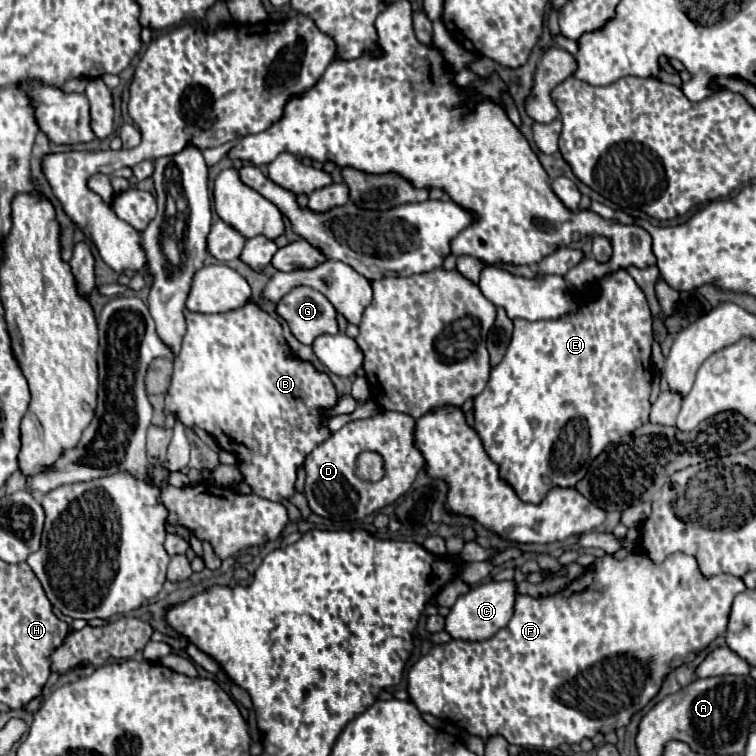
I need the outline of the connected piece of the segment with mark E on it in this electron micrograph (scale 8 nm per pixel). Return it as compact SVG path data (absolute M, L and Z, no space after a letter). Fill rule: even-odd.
M618 270L614 274L604 276L598 282L598 292L594 294L594 298L586 296L586 292L576 292L574 300L578 304L578 308L562 318L556 320L514 320L514 332L512 332L512 340L510 346L502 358L502 362L492 368L490 372L490 380L484 388L482 394L478 394L474 398L474 428L480 434L484 448L488 452L488 456L500 466L500 476L516 490L516 494L524 500L524 502L532 502L538 504L546 492L552 486L576 486L576 482L580 478L584 478L588 464L612 442L618 442L624 434L630 434L634 430L638 430L640 426L644 426L648 422L648 414L650 414L650 382L654 376L654 366L652 366L652 344L654 344L654 334L652 334L652 314L648 308L648 302L644 298L644 292L640 290L640 286L636 286L634 278L626 272L626 270Z

